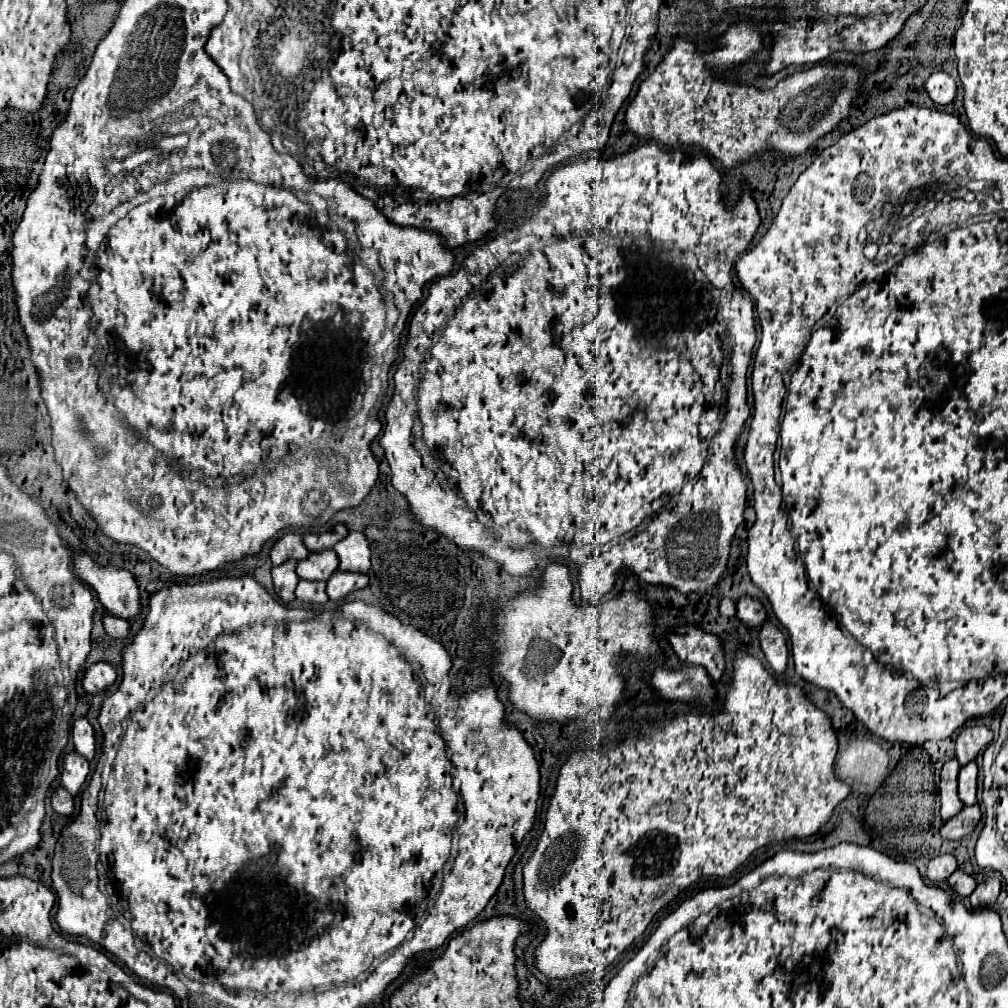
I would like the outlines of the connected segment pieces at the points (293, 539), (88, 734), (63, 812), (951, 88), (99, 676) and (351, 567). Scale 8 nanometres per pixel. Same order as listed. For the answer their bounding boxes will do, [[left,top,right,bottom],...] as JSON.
[[270,534,308,566],[72,718,98,760],[52,786,74,818],[926,72,956,104],[82,662,116,694],[334,532,372,574]]

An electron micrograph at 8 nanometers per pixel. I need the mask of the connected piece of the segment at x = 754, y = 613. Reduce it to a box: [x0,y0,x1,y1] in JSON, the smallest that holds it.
[736,596,768,628]

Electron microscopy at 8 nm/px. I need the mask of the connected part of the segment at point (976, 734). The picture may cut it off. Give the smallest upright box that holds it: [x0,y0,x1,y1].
[956,726,992,766]

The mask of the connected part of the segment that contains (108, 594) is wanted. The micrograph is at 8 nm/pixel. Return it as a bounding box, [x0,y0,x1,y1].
[74,552,142,622]

